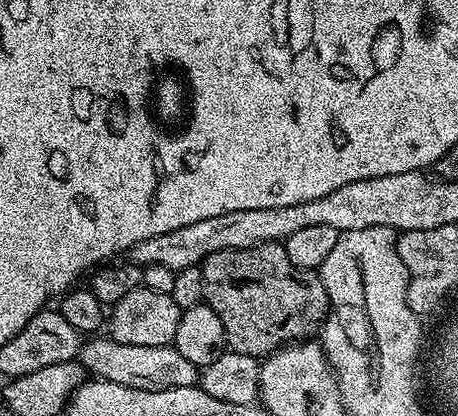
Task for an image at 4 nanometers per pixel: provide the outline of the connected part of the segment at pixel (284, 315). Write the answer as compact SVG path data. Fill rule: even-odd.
M268 241L250 249L219 251L201 262L199 268L204 304L213 308L219 319L223 319L225 344L232 352L264 359L290 343L316 338L329 316L329 296L320 276L314 270L295 267L291 259L287 259L284 244Z

